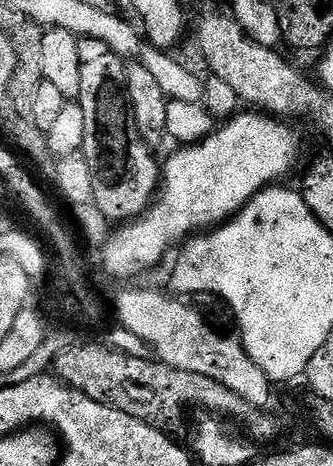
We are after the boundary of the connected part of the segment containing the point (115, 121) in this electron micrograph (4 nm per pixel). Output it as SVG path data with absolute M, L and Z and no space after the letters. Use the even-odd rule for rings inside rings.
M84 37L78 45L78 61L82 61L82 89L78 100L82 113L86 113L86 137L82 154L90 165L90 181L94 201L102 209L102 217L109 224L123 225L144 214L153 202L162 182L162 167L154 156L153 148L145 143L132 121L132 112L128 106L128 69L125 60L119 59L102 41Z

